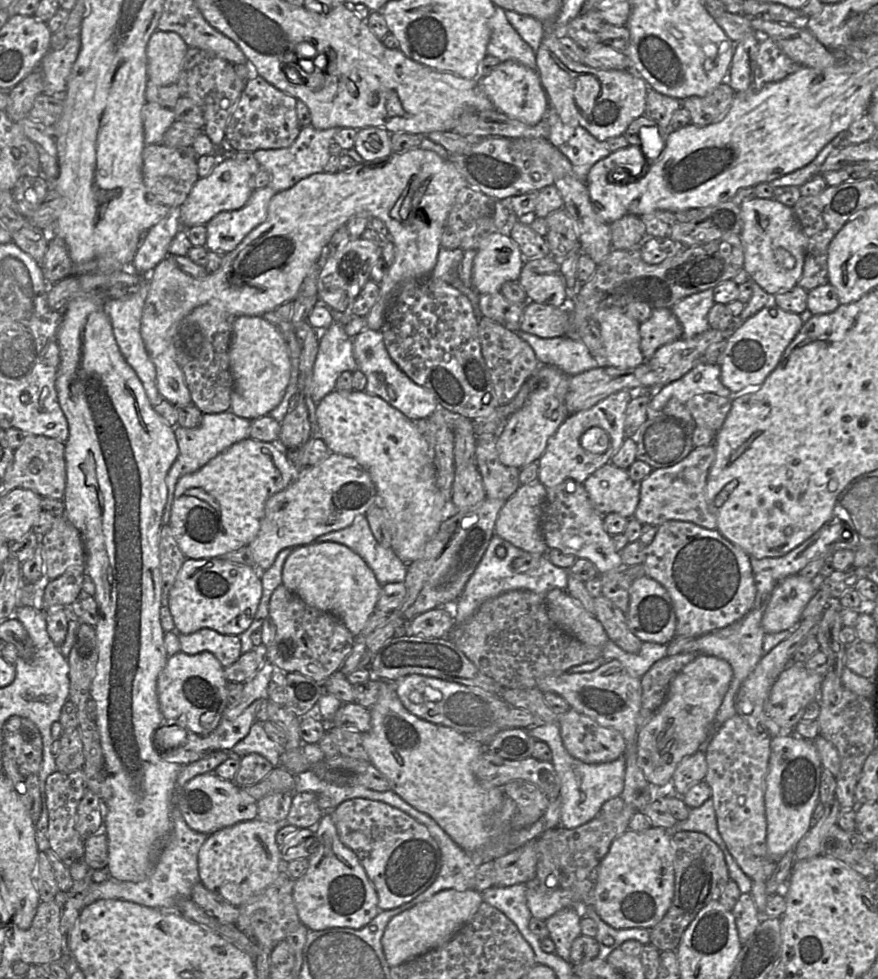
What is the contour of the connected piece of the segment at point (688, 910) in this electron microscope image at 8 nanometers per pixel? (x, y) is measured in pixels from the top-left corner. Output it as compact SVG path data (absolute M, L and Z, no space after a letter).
M678 831L672 835L674 847L674 896L670 908L653 928L649 929L650 944L660 952L676 951L682 934L699 911L712 901L717 901L730 880L727 864L721 849L705 834L696 831Z

